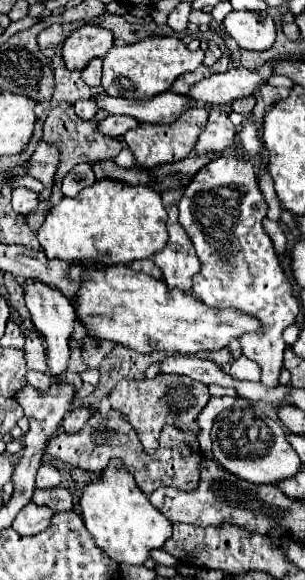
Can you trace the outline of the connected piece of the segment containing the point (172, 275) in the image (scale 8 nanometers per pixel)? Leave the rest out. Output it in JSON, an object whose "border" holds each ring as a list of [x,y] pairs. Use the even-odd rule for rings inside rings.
{"border":[[[169,205],[167,213],[169,213],[169,219],[167,219],[169,243],[165,245],[165,249],[153,255],[153,261],[161,269],[163,281],[165,285],[169,285],[169,289],[179,289],[183,293],[189,293],[191,279],[199,271],[201,265],[195,255],[191,239],[187,237],[181,223],[177,221],[179,217],[177,205]]]}

